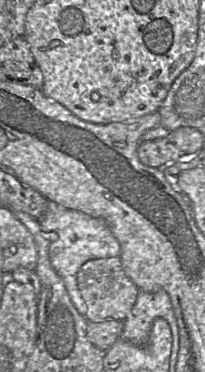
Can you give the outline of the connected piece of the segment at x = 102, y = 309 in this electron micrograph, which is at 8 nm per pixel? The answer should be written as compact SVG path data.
M120 256L86 262L78 271L77 284L79 292L86 303L87 312L84 317L88 322L124 321L131 312L140 291L125 274Z

